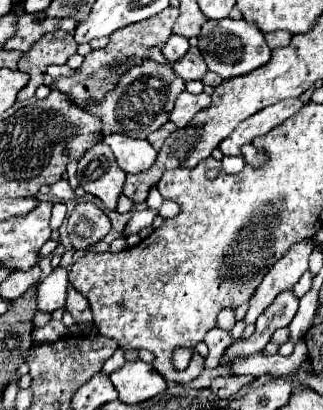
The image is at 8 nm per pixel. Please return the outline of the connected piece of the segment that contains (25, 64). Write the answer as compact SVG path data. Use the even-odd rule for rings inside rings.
M53 31L41 37L23 57L19 59L19 71L25 71L31 75L27 87L19 91L17 101L31 99L39 85L43 85L43 75L49 65L63 65L73 53L77 51L77 43L73 39L73 33L67 31Z

